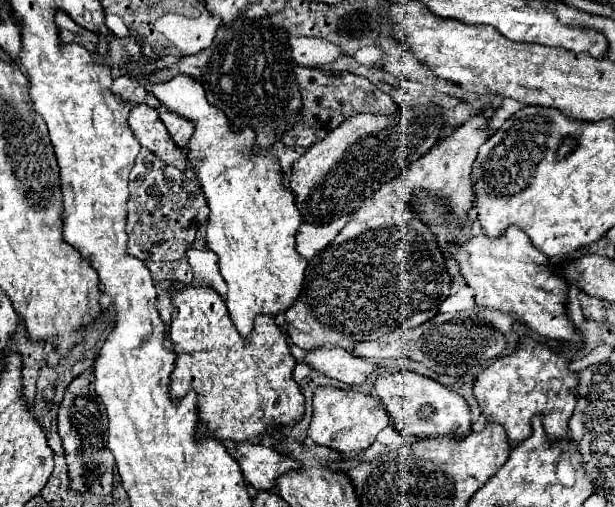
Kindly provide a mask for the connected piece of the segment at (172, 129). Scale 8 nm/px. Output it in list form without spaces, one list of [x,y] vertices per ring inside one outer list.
[[[162,111],[162,113],[160,113],[160,119],[164,121],[164,125],[166,125],[170,137],[174,139],[174,143],[176,143],[180,149],[184,149],[184,147],[188,145],[190,137],[192,137],[192,133],[194,133],[192,123],[188,123],[186,119],[180,119],[180,115],[178,115],[178,117],[172,115],[170,111]]]

